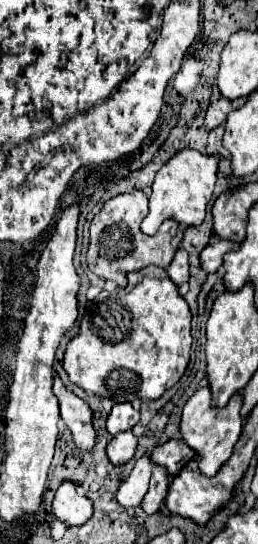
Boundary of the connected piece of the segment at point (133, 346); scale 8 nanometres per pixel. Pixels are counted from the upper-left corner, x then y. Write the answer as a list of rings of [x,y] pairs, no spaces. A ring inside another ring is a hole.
[[[150,265],[146,269],[142,269],[138,273],[138,283],[130,289],[130,291],[122,291],[122,289],[114,289],[114,291],[102,291],[100,293],[100,299],[94,299],[92,303],[98,303],[102,305],[100,311],[92,311],[92,315],[84,315],[82,321],[80,321],[80,329],[76,333],[76,337],[70,339],[70,343],[66,345],[66,353],[64,353],[64,369],[70,377],[70,381],[78,387],[82,387],[84,391],[88,393],[96,393],[100,397],[108,397],[112,401],[118,401],[118,403],[124,403],[124,401],[134,401],[136,397],[140,399],[158,399],[164,395],[164,391],[168,391],[170,387],[174,387],[180,377],[184,375],[188,363],[190,363],[190,345],[192,345],[192,335],[190,335],[190,321],[192,321],[192,315],[190,315],[190,309],[188,309],[188,303],[184,301],[184,297],[178,293],[178,287],[176,283],[172,283],[172,279],[168,279],[168,273],[162,269],[162,267],[156,267],[156,265]]]

